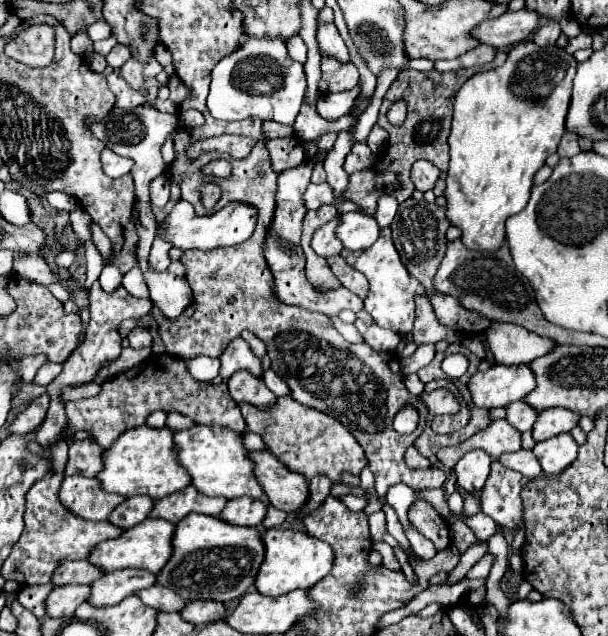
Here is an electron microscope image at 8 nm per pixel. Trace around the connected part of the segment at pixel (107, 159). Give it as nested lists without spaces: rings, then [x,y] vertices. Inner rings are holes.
[[[104,149],[102,151],[102,169],[108,177],[122,177],[126,173],[130,173],[132,169],[132,159],[116,155],[114,151]]]

